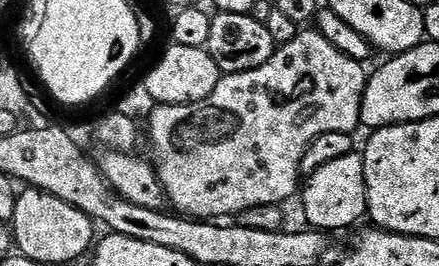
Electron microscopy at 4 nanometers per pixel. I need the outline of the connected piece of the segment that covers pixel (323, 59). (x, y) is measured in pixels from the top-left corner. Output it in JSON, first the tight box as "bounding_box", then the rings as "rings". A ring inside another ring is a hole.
{"bounding_box":[145,29,369,221],"rings":[[[303,29],[294,39],[280,46],[275,55],[269,57],[269,61],[265,61],[265,65],[261,65],[257,69],[249,69],[245,73],[223,75],[219,80],[217,89],[213,89],[213,93],[209,93],[209,97],[196,103],[165,103],[152,106],[150,108],[152,110],[151,116],[147,119],[147,127],[145,123],[145,135],[146,138],[147,135],[151,138],[151,151],[155,154],[153,166],[167,194],[168,204],[184,217],[200,221],[223,221],[228,218],[226,215],[237,217],[245,209],[253,209],[257,205],[273,205],[274,203],[283,205],[286,204],[286,199],[291,199],[294,195],[296,198],[301,187],[301,161],[307,152],[307,146],[325,133],[349,135],[360,130],[361,105],[368,78],[369,71],[364,64],[353,61],[353,57],[341,53],[341,49],[335,48],[332,42],[327,41],[319,31]]]}

